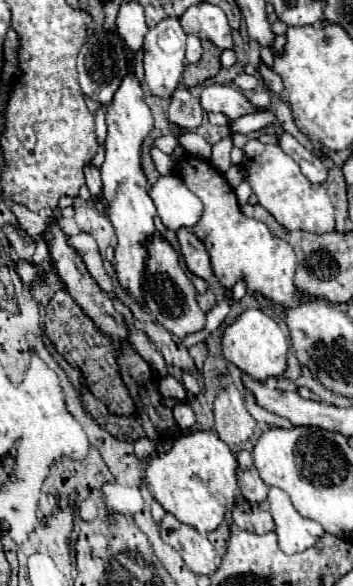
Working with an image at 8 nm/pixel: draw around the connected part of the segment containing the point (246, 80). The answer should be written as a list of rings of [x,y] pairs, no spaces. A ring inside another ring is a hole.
[[[245,74],[245,76],[237,76],[237,78],[233,80],[233,84],[239,86],[239,90],[249,92],[249,90],[255,90],[255,88],[257,88],[259,80],[257,80],[257,76],[249,76],[249,74]]]

